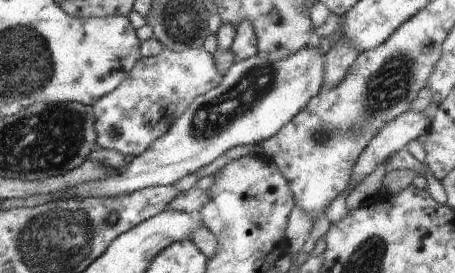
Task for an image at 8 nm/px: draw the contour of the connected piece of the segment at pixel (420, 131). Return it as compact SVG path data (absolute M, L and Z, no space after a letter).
M407 111L390 120L370 140L370 143L360 154L353 169L349 185L356 185L384 162L389 156L405 148L411 140L423 139L429 129L429 121L423 113Z

